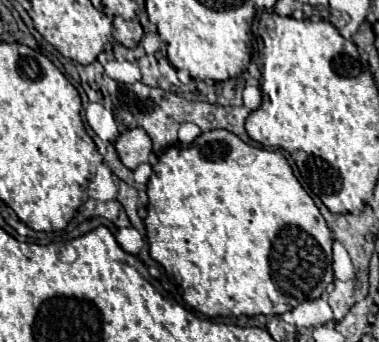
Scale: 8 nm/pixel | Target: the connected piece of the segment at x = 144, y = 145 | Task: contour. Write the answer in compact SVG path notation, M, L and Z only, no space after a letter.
M130 128L116 140L116 150L122 164L130 170L136 170L136 166L148 162L148 156L152 152L152 142L142 128Z

